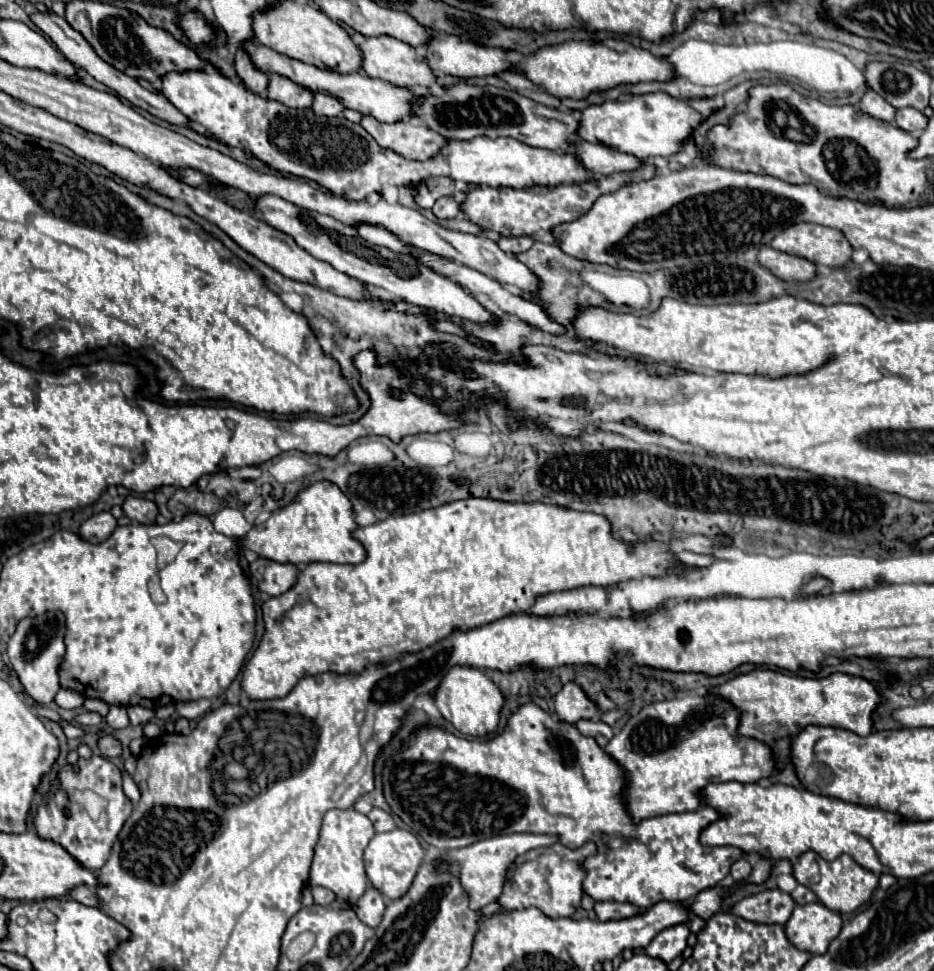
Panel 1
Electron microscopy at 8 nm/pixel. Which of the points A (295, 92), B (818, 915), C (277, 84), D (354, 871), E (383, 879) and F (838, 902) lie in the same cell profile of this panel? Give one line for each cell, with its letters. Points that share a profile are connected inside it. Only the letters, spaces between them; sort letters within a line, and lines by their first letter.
A C
B
D
E
F

